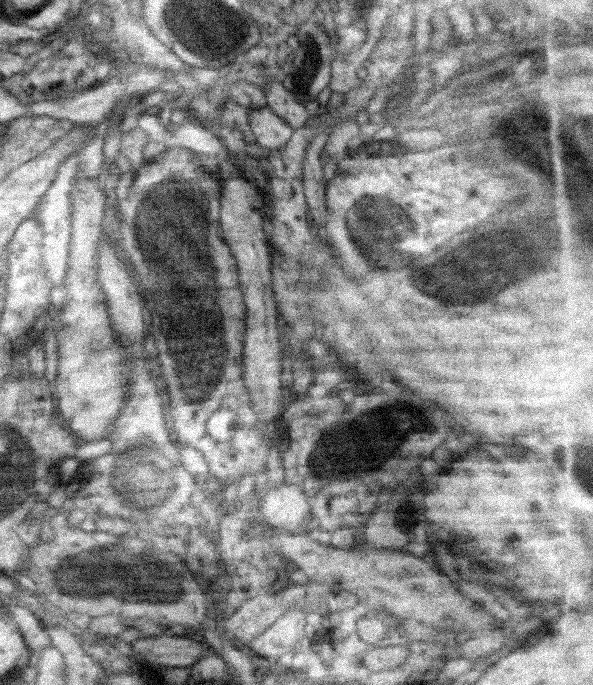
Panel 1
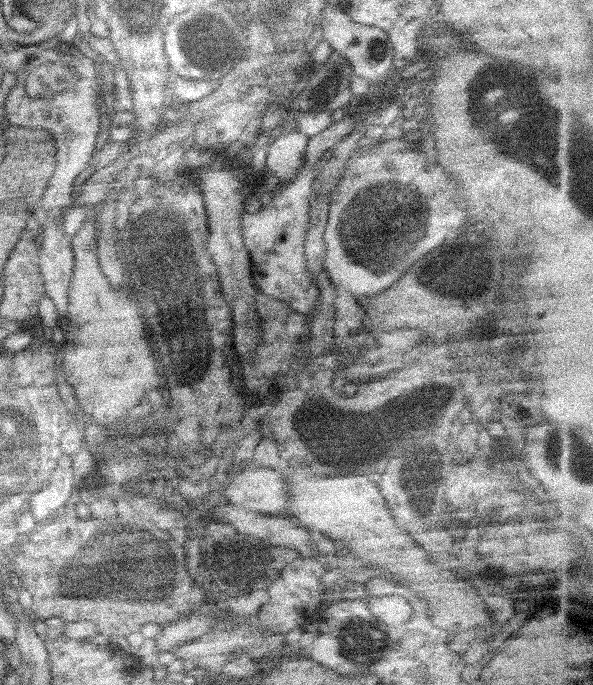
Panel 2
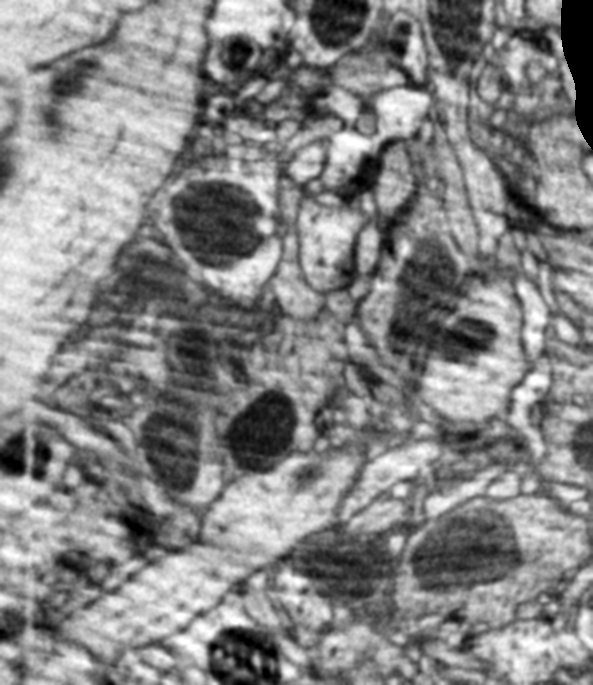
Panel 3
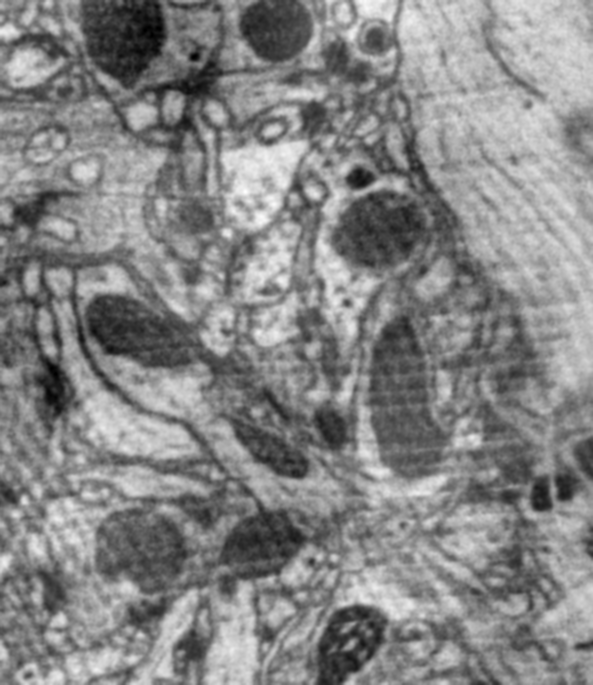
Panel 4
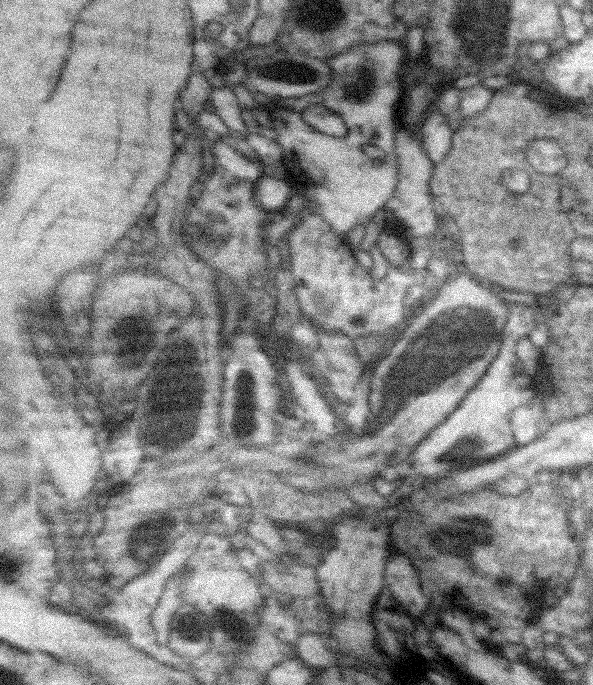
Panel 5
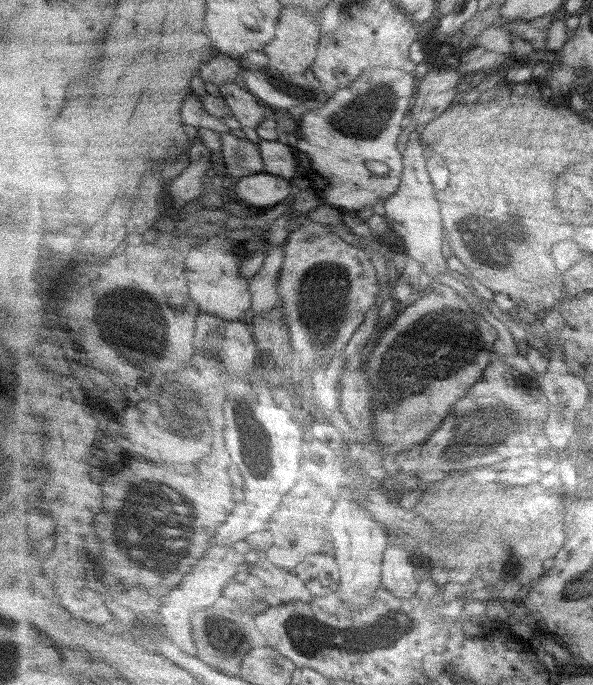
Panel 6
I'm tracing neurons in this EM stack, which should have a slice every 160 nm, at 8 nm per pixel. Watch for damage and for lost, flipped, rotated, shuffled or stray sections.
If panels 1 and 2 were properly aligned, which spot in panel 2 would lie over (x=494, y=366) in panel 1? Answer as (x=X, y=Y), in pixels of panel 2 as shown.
(x=492, y=353)

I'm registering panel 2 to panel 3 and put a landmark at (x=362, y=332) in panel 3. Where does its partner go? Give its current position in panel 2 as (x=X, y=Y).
(x=226, y=335)

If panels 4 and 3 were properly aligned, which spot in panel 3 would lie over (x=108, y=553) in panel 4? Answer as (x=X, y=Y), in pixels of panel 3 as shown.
(x=494, y=541)

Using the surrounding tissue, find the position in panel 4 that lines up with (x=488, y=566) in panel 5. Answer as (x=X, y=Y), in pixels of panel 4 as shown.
(x=110, y=558)

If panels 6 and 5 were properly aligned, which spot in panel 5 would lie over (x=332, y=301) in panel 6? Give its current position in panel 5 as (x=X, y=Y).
(x=330, y=317)

